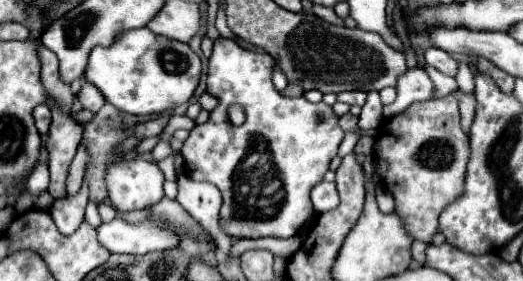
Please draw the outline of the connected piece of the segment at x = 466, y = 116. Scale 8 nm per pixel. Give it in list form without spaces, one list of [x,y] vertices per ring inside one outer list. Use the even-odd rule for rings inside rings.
[[[456,89],[452,95],[456,95],[458,101],[460,101],[462,129],[464,129],[464,133],[468,133],[470,131],[470,125],[472,125],[472,119],[474,119],[474,95],[472,93],[464,93],[460,89]]]

